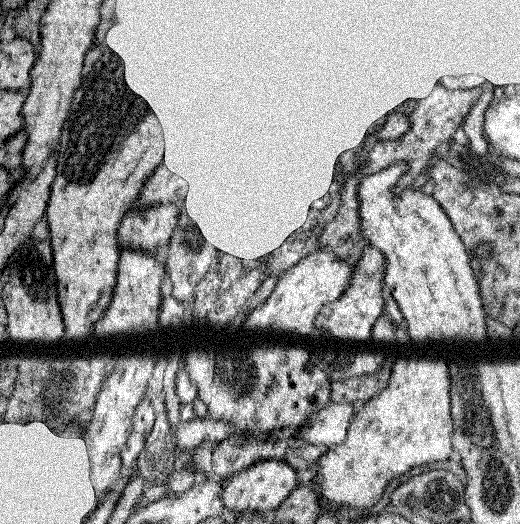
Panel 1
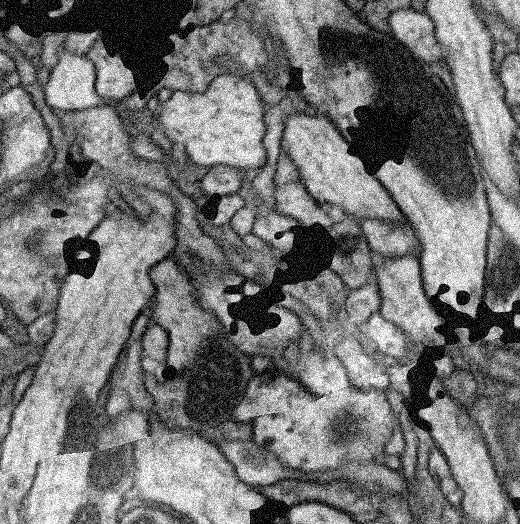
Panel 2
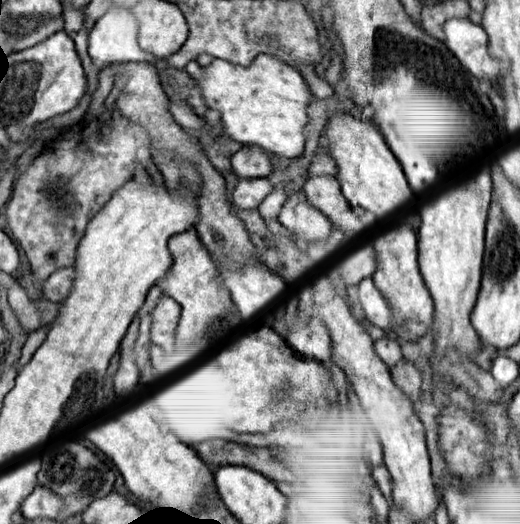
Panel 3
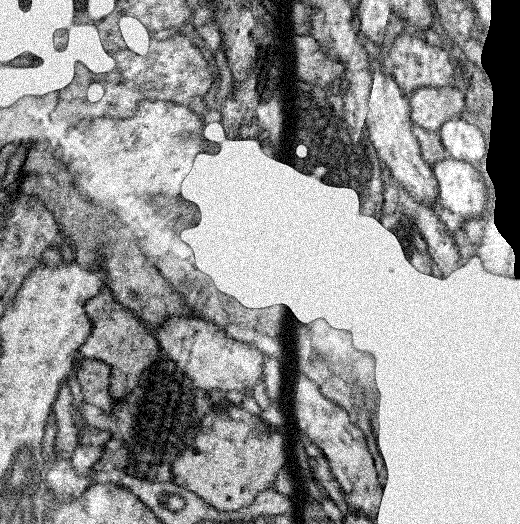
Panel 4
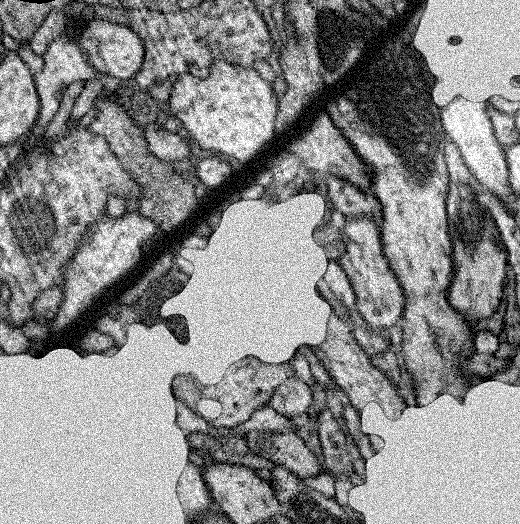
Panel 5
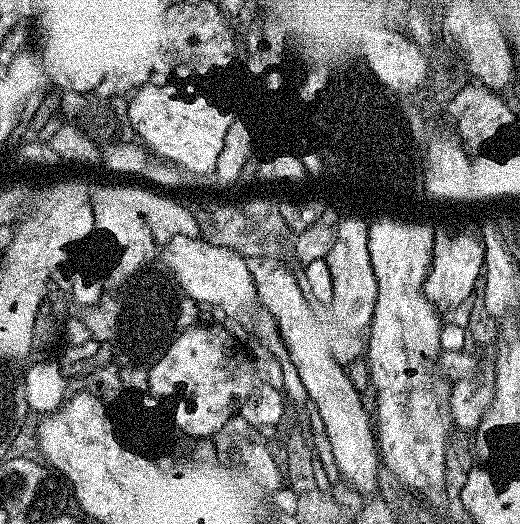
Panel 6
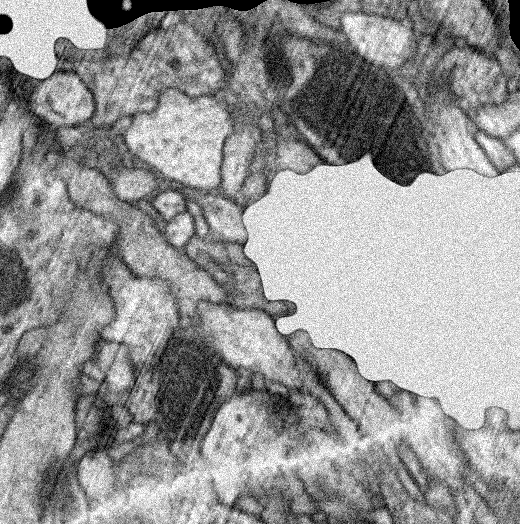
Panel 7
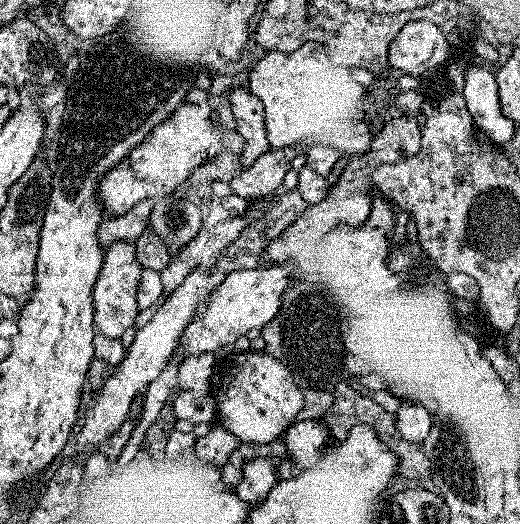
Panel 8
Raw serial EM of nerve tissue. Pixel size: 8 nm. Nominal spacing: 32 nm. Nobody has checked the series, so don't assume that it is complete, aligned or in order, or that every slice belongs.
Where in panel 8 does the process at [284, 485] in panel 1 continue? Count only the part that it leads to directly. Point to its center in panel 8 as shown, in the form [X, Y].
[223, 520]

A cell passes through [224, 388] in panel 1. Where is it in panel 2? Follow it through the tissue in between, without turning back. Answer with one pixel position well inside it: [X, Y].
[319, 423]

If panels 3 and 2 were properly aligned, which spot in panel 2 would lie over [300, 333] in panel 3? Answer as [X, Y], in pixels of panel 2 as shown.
[317, 376]

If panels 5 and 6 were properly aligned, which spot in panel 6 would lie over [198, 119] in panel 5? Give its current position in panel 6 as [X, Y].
[153, 128]

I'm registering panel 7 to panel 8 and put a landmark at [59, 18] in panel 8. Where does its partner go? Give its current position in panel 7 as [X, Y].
[421, 48]

